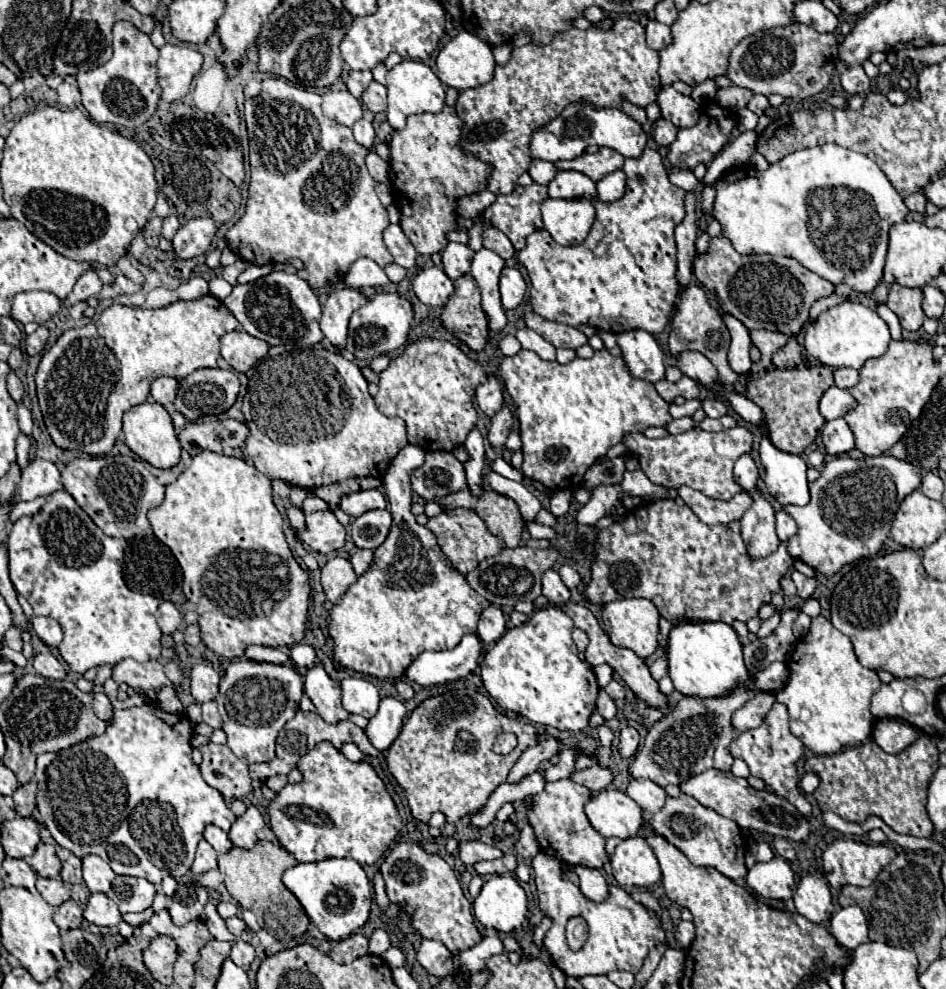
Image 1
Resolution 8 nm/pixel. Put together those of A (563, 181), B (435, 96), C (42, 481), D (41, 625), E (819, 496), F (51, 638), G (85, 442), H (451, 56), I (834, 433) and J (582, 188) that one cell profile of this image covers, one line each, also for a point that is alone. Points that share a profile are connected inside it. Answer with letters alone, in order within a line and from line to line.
A J
B
C
D F
E
G
H
I

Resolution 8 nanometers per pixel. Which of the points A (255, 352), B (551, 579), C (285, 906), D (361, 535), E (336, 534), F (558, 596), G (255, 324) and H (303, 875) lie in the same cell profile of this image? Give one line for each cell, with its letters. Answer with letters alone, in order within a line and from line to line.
A
B F
C
D
E
G
H

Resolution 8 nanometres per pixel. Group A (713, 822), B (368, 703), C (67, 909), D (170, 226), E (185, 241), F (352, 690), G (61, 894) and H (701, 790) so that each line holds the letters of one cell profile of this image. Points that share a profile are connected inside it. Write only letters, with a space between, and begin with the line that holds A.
A
B F
C
D
E
G
H

